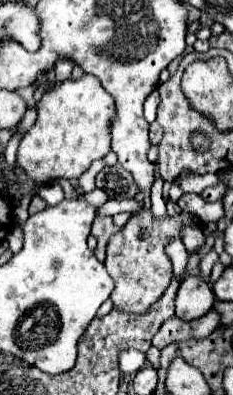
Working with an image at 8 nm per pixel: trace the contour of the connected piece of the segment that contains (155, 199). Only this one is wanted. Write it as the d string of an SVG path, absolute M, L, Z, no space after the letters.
M155 172L155 182L153 188L151 188L151 212L153 212L155 218L163 218L167 214L162 194L163 183L164 180L161 178L159 172Z

